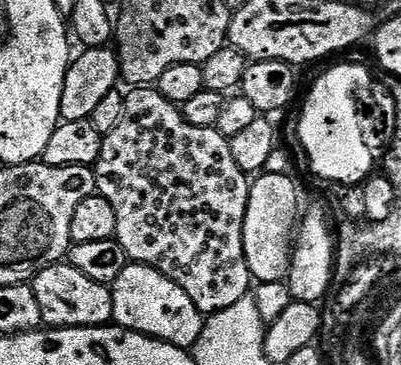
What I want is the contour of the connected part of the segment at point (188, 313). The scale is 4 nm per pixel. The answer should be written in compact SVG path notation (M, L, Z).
M128 262L127 267L121 269L121 277L117 277L110 288L114 322L127 331L149 335L152 339L160 339L162 343L172 343L184 349L194 348L197 337L201 337L205 315L185 293L185 289L157 269Z

